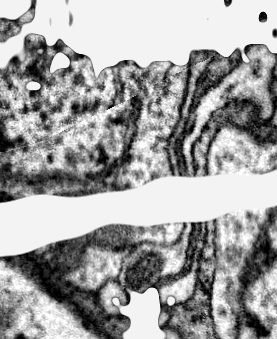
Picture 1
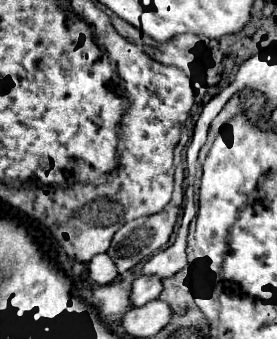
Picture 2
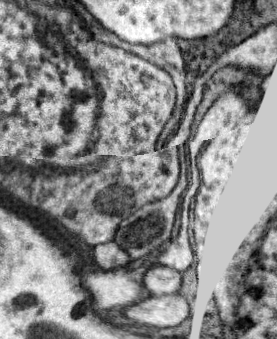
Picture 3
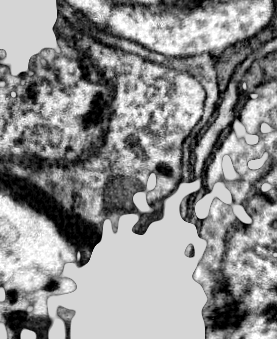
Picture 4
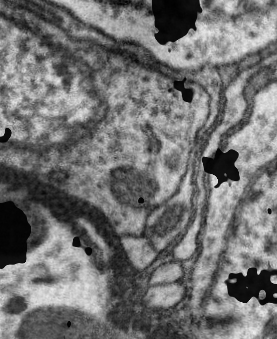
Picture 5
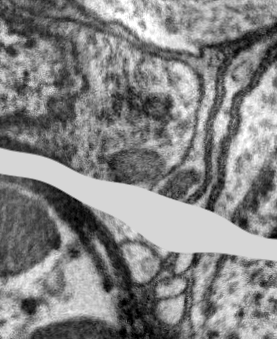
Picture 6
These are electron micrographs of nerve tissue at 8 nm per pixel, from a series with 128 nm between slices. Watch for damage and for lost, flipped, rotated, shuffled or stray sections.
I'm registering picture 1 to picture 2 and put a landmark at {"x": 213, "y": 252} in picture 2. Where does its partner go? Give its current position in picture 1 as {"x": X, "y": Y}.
{"x": 233, "y": 276}

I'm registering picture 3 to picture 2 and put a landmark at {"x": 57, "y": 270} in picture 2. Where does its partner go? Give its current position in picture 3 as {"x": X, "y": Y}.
{"x": 52, "y": 266}

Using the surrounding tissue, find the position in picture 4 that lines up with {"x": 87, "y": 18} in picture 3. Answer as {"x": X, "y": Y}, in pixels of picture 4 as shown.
{"x": 114, "y": 26}

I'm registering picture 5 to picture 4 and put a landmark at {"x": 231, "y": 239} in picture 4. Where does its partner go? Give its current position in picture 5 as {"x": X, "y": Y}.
{"x": 228, "y": 239}

